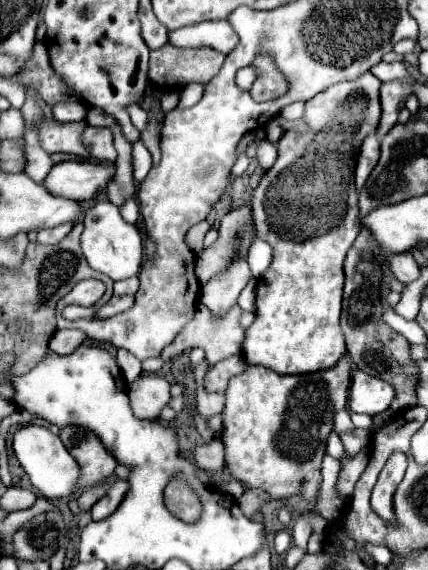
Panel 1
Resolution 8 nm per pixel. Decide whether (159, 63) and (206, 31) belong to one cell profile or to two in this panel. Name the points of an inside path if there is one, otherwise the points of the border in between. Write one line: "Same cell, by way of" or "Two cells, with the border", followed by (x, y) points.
Two cells, with the border (169, 42), (172, 45), (175, 45), (176, 47), (211, 47), (215, 48), (216, 51), (221, 51), (227, 54)

